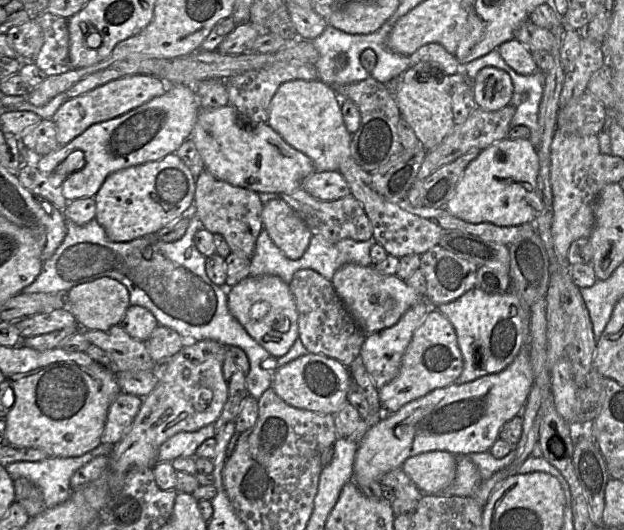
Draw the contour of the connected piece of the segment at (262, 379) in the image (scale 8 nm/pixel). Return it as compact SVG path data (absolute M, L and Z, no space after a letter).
M194 204L188 208L191 217L184 235L176 241L164 242L155 234L134 239L129 242L111 241L103 227L95 220L84 225L66 221L66 235L53 255L43 262L41 272L36 279L21 293L62 293L79 284L93 281L101 277L110 277L123 284L129 293L129 304L148 309L156 318L158 325L176 331L182 338L191 337L197 341L214 340L226 347L236 346L242 349L249 360L250 368L246 374L246 389L249 396L259 399L271 387L275 374L274 369L264 369L262 362L273 357L261 345L253 340L242 325L231 315L227 307L227 291L225 287L214 284L205 271L206 257L196 248L193 237L201 225L196 217Z

